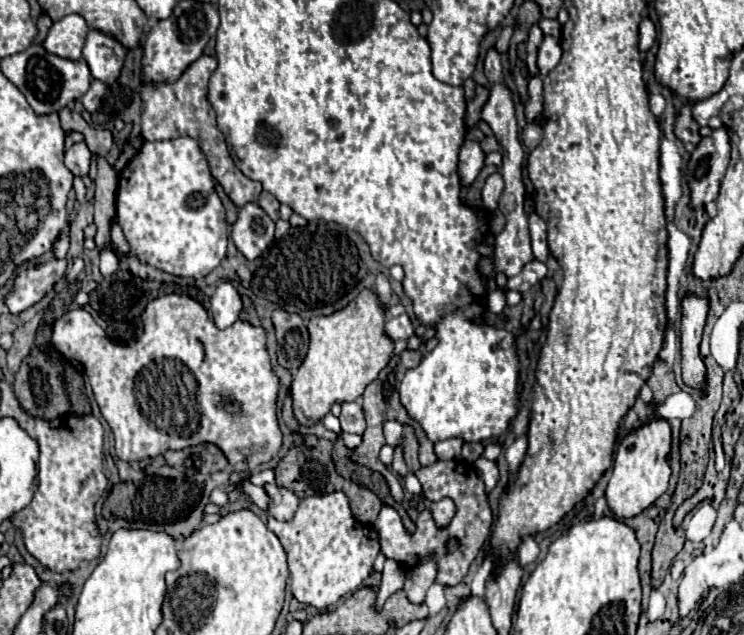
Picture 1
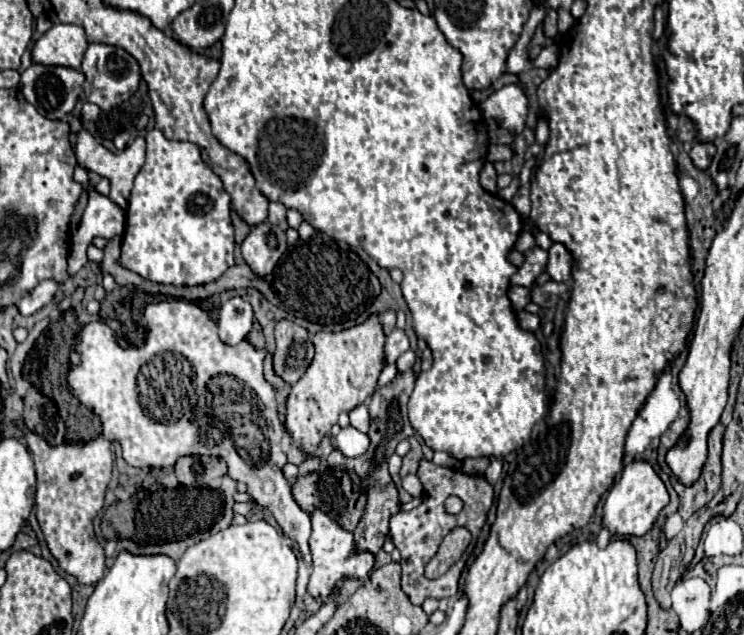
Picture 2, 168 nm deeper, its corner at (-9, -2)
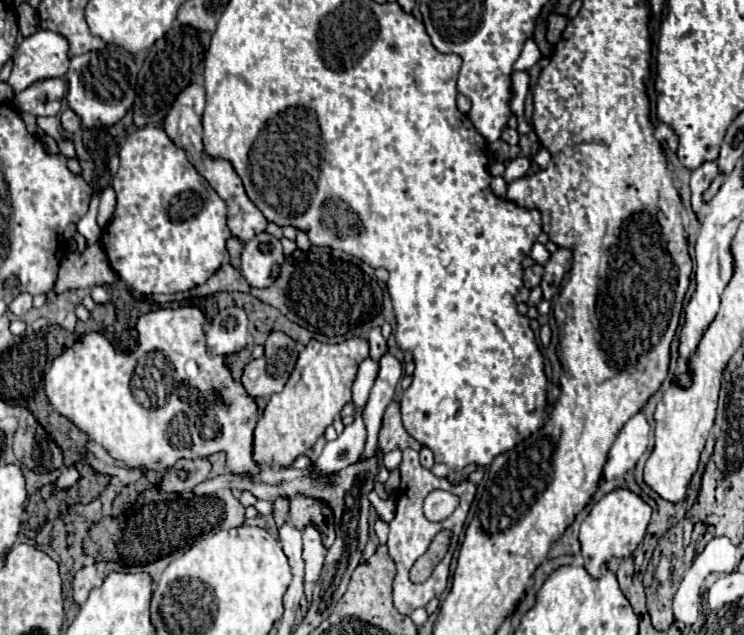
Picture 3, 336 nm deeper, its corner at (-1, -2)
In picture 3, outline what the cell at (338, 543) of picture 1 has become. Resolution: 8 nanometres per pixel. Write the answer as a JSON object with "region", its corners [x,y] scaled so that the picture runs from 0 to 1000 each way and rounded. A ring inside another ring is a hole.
{"region":[[[415,828],[407,835],[407,885],[410,885],[410,917],[426,917],[431,904],[431,891],[437,885],[437,860],[431,854],[429,838]]]}

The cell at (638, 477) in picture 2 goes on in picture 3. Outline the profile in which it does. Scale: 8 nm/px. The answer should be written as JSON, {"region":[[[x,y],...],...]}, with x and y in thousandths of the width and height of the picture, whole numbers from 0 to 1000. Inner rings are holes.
{"region":[[[827,772],[808,784],[792,813],[784,819],[778,835],[778,857],[781,857],[781,876],[786,898],[797,907],[808,907],[808,891],[816,888],[821,879],[840,882],[851,872],[856,857],[864,850],[870,825],[875,816],[875,800],[851,775],[845,772]]]}

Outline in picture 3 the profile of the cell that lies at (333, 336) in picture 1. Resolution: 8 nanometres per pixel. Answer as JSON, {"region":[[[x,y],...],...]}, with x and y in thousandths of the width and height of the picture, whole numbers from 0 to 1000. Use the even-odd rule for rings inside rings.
{"region":[[[469,532],[458,542],[431,542],[418,535],[402,557],[399,576],[391,586],[380,617],[367,620],[356,639],[343,683],[340,683],[340,724],[348,734],[375,731],[388,737],[399,718],[410,715],[437,674],[448,668],[458,643],[472,633],[472,608],[480,592],[485,567],[496,561],[496,542],[488,532]]]}

